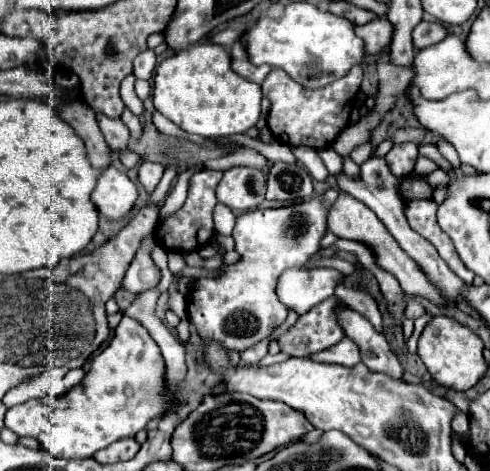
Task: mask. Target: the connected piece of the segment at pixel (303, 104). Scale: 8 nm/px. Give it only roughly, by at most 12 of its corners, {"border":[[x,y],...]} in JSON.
{"border":[[273,69],[267,125],[285,145],[327,149],[349,125],[363,71],[321,89]]}

